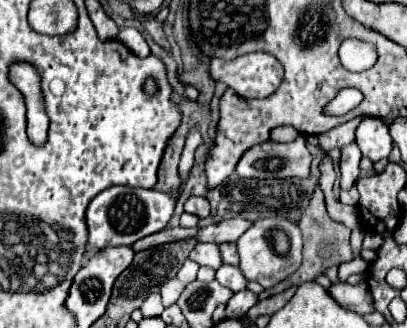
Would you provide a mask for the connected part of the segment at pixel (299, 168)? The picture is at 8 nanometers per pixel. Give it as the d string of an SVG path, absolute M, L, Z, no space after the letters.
M299 136L289 144L267 140L249 148L237 164L237 174L243 178L307 178L309 166L307 138Z

